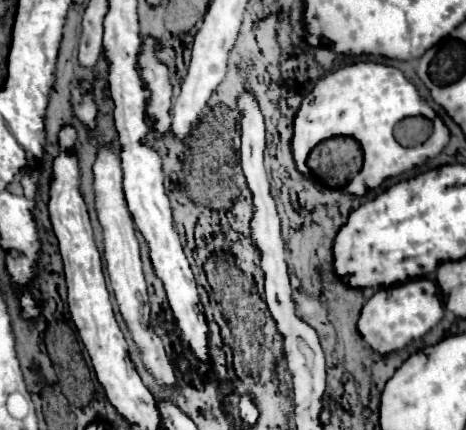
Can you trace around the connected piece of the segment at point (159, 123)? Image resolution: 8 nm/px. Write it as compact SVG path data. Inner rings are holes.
M145 37L139 51L139 75L143 85L149 89L151 97L147 103L147 117L151 119L151 129L155 137L163 137L171 127L171 101L173 85L171 71L165 63L157 59L159 41L155 37Z

